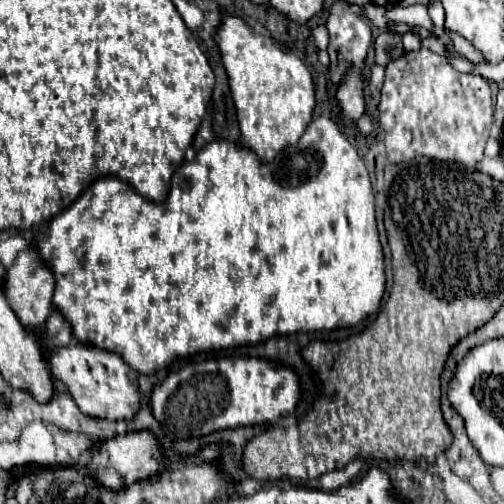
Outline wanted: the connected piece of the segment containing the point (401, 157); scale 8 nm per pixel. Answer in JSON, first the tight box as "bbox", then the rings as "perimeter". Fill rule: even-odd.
{"bbox":[380,48,494,168],"perimeter":[[[420,48],[386,66],[380,98],[380,134],[388,160],[394,164],[428,156],[474,168],[482,160],[492,114],[494,102],[488,82],[482,76],[456,72],[446,56]]]}

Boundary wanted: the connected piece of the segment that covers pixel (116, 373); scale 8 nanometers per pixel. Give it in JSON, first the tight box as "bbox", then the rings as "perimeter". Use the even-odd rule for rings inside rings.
{"bbox":[42,342,140,420],"perimeter":[[[72,342],[70,346],[62,346],[60,350],[52,350],[42,344],[42,354],[50,364],[52,376],[66,384],[68,392],[84,414],[106,420],[122,420],[136,414],[140,404],[138,386],[136,380],[130,378],[128,364],[118,354],[84,342]]]}

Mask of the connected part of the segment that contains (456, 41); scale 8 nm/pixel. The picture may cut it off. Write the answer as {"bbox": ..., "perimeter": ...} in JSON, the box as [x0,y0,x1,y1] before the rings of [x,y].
{"bbox":[446,30,484,62],"perimeter":[[[446,30],[446,34],[448,34],[448,38],[452,40],[452,44],[454,44],[454,50],[460,54],[460,56],[464,56],[466,60],[470,60],[470,62],[484,62],[484,58],[482,58],[482,54],[478,52],[478,50],[474,50],[474,46],[468,42],[468,40],[464,40],[460,34],[456,34],[456,32],[450,32],[450,30]]]}

